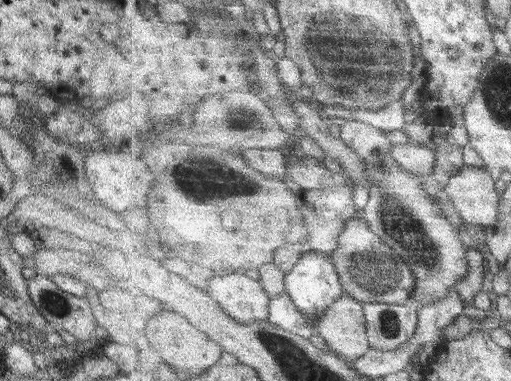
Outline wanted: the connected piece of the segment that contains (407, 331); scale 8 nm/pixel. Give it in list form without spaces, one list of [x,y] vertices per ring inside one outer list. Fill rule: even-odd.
[[[361,303],[366,317],[367,336],[373,349],[398,350],[412,339],[418,327],[414,307],[402,304]]]

